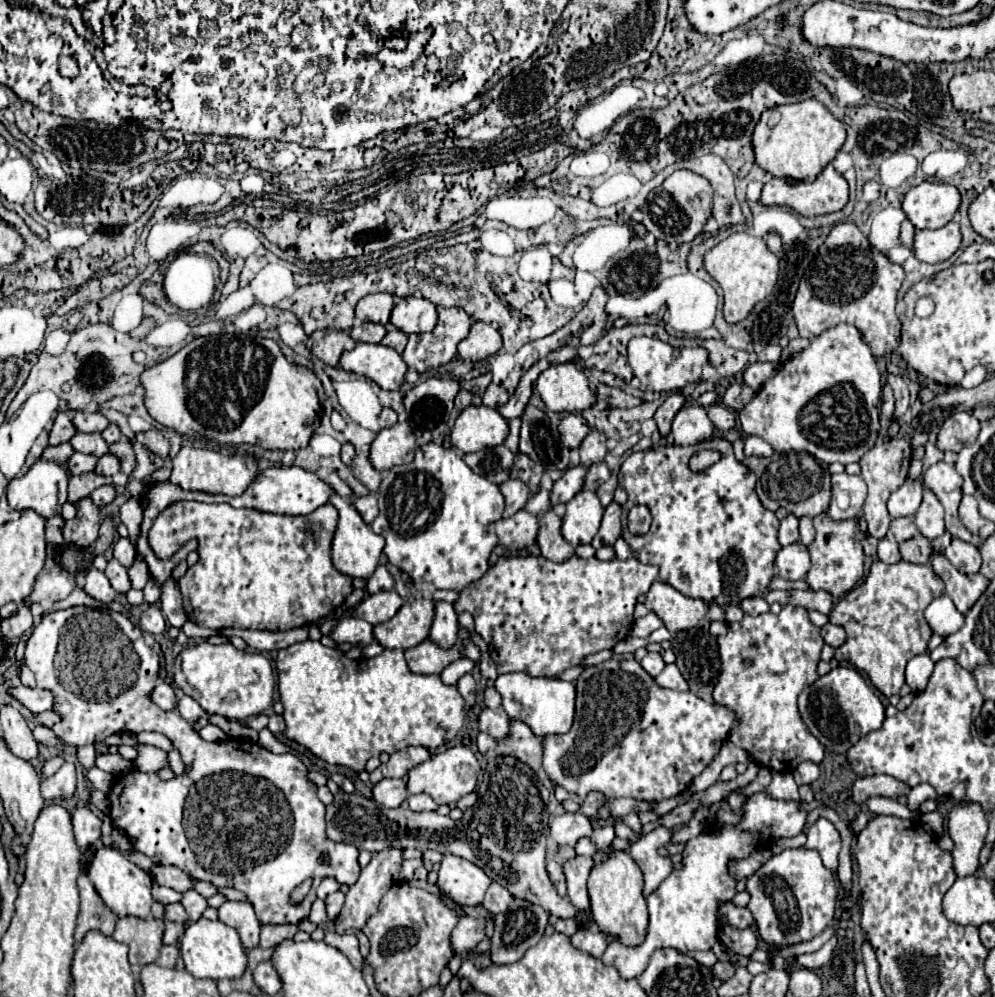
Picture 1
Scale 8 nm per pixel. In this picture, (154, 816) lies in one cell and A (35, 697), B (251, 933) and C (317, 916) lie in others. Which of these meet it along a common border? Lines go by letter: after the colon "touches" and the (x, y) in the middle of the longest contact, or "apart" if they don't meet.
A: touches (51, 691)
B: touches (254, 911)
C: touches (310, 908)

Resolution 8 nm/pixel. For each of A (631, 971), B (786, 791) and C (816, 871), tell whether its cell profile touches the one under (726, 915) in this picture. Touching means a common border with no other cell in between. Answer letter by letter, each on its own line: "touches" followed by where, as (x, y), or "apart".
A: touches (716, 913)
B: apart
C: touches (751, 915)

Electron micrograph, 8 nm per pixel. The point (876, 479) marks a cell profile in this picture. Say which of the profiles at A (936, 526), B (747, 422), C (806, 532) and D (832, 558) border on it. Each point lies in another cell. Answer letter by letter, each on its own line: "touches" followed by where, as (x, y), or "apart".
A: apart
B: touches (867, 450)
C: apart
D: touches (866, 522)

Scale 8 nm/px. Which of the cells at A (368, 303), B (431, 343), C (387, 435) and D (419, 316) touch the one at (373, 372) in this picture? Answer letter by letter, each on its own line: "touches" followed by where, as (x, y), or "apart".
A: apart
B: touches (404, 361)
C: apart
D: apart

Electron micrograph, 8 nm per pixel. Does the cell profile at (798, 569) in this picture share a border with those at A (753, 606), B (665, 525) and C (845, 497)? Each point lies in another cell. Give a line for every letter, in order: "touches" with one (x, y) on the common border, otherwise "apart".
A: apart
B: touches (774, 560)
C: apart

